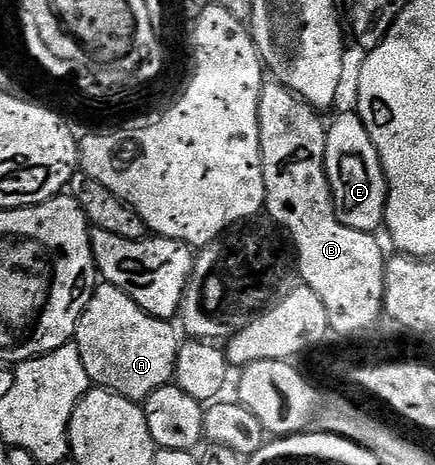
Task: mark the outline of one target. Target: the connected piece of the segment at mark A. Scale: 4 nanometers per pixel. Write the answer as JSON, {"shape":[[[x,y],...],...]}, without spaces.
{"shape":[[[102,284],[80,316],[73,345],[77,346],[80,360],[84,360],[84,372],[88,372],[95,387],[142,404],[152,392],[174,382],[180,337],[179,331],[170,325],[167,319],[153,318],[141,310],[136,300],[120,292],[120,288]]]}

